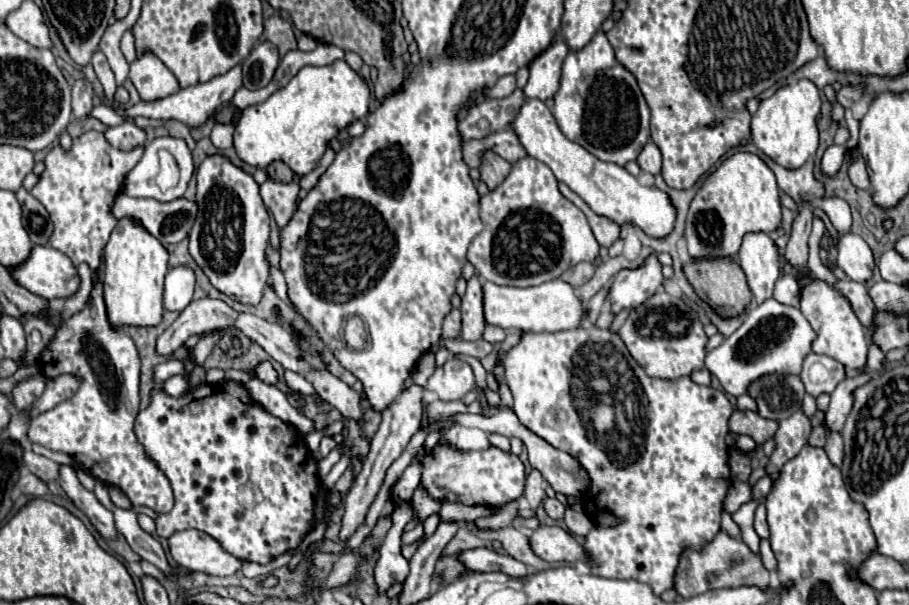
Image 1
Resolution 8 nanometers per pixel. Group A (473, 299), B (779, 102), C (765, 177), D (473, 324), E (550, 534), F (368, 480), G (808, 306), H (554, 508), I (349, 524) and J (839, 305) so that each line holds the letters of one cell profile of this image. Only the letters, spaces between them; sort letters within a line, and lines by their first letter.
A D
B
C
E
F I
G J
H

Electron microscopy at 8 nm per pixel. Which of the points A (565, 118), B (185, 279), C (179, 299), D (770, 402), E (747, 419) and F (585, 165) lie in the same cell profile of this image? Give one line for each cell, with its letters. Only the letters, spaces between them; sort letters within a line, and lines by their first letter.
A
B C
D
E
F

